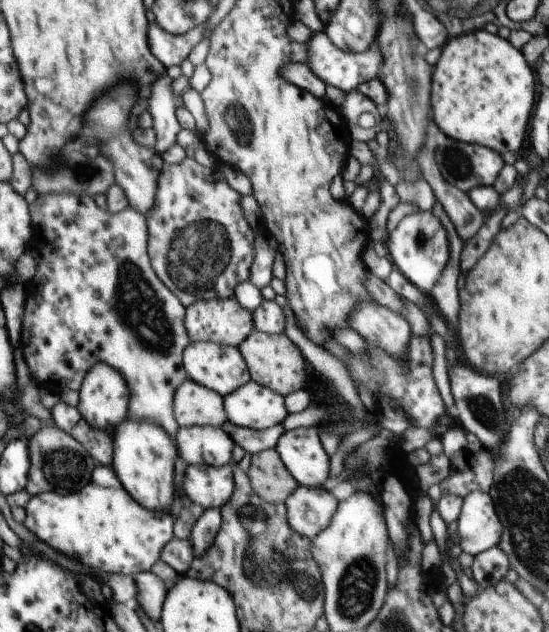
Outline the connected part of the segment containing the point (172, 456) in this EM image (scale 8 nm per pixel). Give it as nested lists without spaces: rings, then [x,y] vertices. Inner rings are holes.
[[[126,419],[114,429],[116,429],[116,435],[113,437],[113,460],[111,467],[121,484],[132,496],[132,499],[147,510],[155,512],[169,511],[168,507],[174,503],[175,463],[179,455],[171,437],[159,425],[146,420],[138,422]]]

